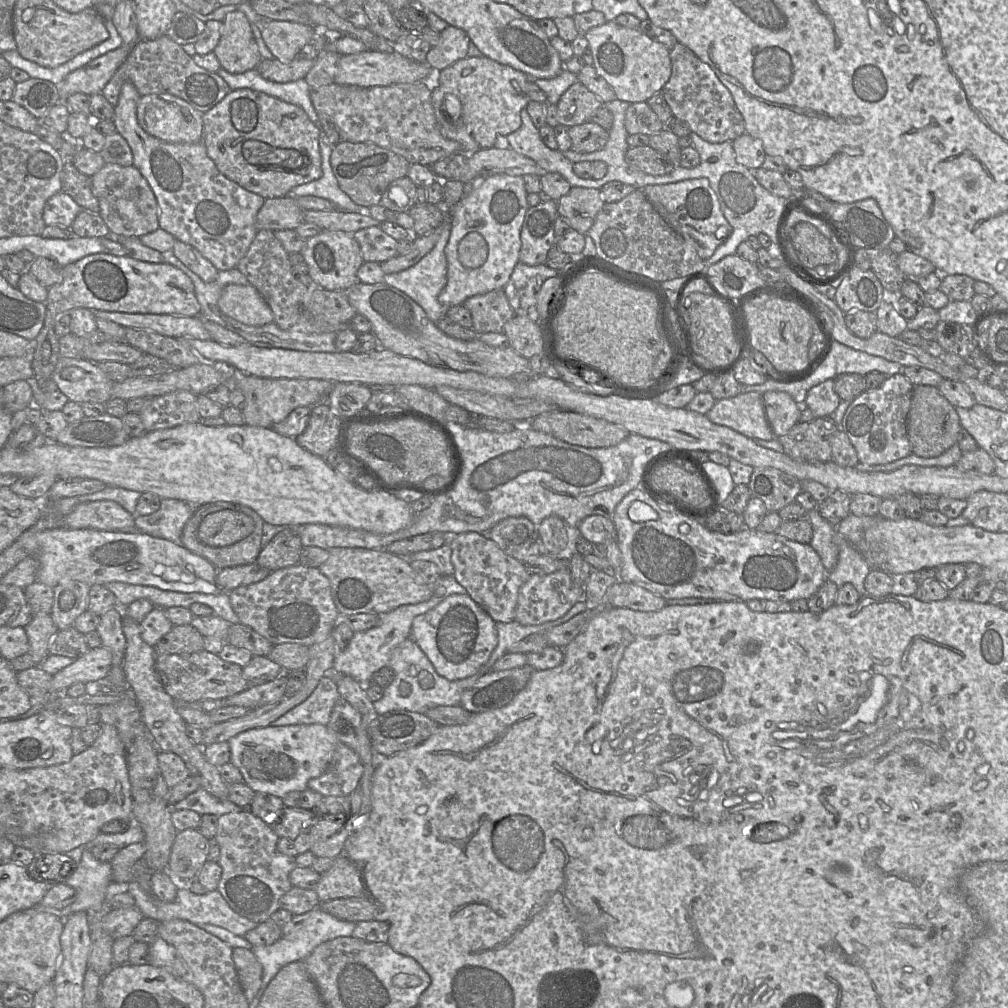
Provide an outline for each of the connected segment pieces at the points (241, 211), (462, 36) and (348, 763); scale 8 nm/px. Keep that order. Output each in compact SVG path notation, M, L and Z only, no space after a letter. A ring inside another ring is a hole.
M125 82L122 85L118 103L114 107L114 123L117 133L131 148L133 166L145 177L156 197L159 227L172 234L175 239L194 247L218 271L236 268L255 238L256 217L265 199L225 177L207 155L203 141L169 143L144 131L137 120L137 105L140 97L136 87L131 82Z
M448 25L440 32L437 46L431 47L426 56L426 63L434 70L441 71L467 56L470 39L467 33L457 27Z
M338 743L325 772L310 779L308 789L325 796L350 796L363 775L358 754L349 746Z

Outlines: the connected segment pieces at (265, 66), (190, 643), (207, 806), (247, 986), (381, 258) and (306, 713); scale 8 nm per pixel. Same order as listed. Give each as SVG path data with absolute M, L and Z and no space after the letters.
M297 57L289 63L277 59L262 59L256 70L266 80L276 83L304 79L314 64L312 58Z
M192 625L173 626L172 629L165 634L154 646L156 659L159 655L169 655L177 653L192 653L204 649L204 637Z
M202 787L179 801L174 809L192 810L200 815L213 814L217 817L242 810L230 800L217 798Z
M232 948L232 957L243 993L250 1003L262 984L263 967L252 950Z
M377 226L358 230L353 237L360 246L364 261L382 263L399 254L398 241Z
M331 672L319 681L305 701L273 721L271 725L322 724L327 726L332 710L339 699L335 674Z

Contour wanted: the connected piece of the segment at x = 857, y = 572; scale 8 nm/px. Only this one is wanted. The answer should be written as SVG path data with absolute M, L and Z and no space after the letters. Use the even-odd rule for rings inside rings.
M836 527L836 546L838 547L838 561L835 567L827 573L827 579L835 583L838 587L845 583L851 583L856 588L858 593L862 596L865 594L864 581L872 567L867 563L862 554L857 548L852 546L848 541L842 538Z

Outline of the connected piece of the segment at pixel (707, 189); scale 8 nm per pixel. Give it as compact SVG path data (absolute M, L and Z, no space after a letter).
M707 178L647 185L641 190L660 216L695 248L702 260L709 259L730 237L732 227L724 217L718 198Z

